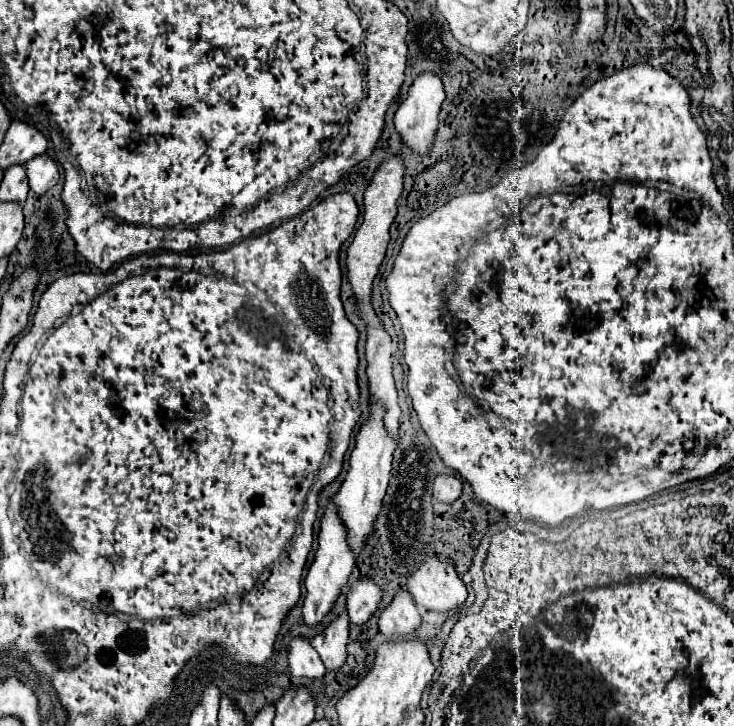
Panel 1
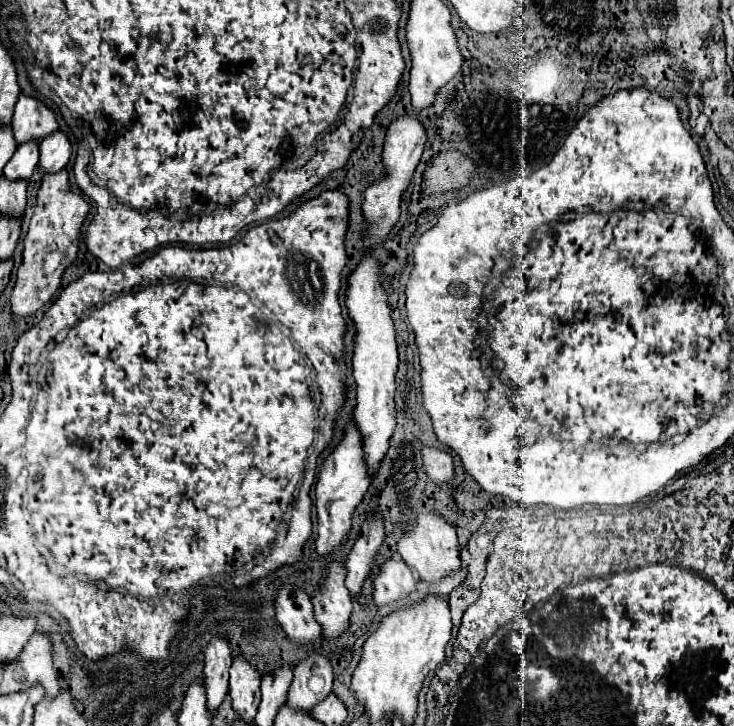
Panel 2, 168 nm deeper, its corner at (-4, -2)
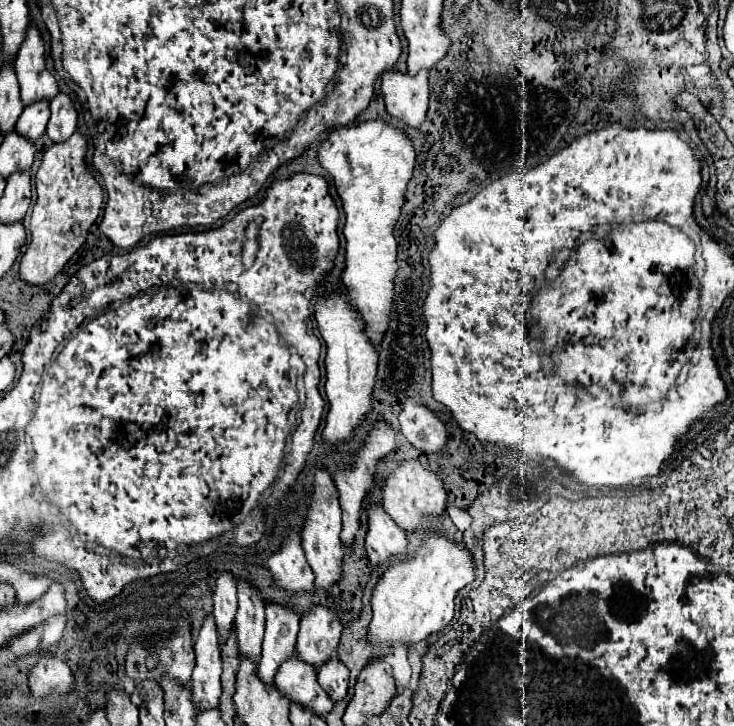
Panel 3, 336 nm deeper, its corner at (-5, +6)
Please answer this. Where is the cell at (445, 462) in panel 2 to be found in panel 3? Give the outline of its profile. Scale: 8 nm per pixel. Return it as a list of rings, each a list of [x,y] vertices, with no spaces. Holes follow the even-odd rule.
[[[406,398],[400,412],[400,432],[424,454],[440,452],[446,444],[446,428],[424,404]]]

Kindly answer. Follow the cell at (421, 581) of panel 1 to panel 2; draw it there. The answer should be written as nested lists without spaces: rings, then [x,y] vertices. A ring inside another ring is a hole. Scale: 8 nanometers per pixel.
[[[421,514],[419,520],[415,522],[415,526],[399,540],[397,552],[399,552],[401,560],[413,570],[413,574],[427,584],[441,582],[445,576],[451,576],[461,568],[455,528],[449,526],[437,514]]]

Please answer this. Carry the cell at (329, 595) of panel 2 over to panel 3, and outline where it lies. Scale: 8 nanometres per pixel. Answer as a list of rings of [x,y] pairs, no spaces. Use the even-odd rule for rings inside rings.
[[[322,466],[314,472],[312,498],[310,498],[310,506],[308,506],[308,514],[306,514],[304,530],[302,530],[302,546],[306,552],[308,564],[314,570],[318,588],[330,588],[332,582],[336,582],[342,574],[344,550],[340,542],[340,530],[342,530],[342,512],[338,506],[338,492],[336,492],[330,472]]]

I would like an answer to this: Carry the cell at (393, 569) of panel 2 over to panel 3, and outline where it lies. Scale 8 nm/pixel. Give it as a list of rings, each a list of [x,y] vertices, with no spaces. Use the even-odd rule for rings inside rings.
[[[368,504],[368,532],[366,532],[366,552],[372,566],[388,560],[390,556],[406,556],[406,534],[398,524],[386,514],[380,504]]]

